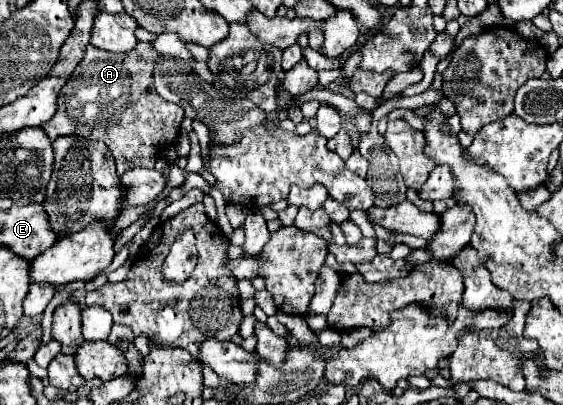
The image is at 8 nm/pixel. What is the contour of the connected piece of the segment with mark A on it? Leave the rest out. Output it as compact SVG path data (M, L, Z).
M139 42L133 52L125 52L125 54L105 52L89 44L85 58L73 70L73 76L69 78L63 92L59 94L57 114L41 128L47 132L51 140L55 140L61 134L81 134L85 138L105 142L117 162L119 176L135 168L155 168L155 158L161 156L167 148L175 148L177 138L181 134L181 122L183 122L183 106L163 100L153 86L155 84L153 64L157 62L157 58L159 54L149 42Z

